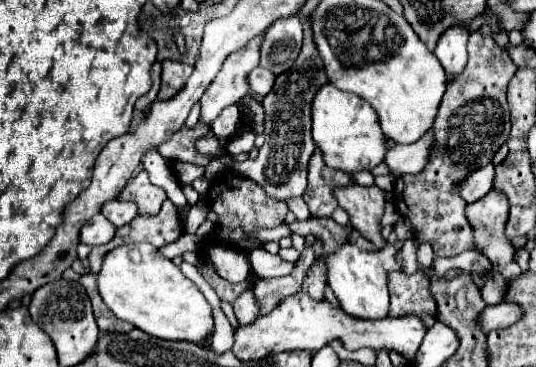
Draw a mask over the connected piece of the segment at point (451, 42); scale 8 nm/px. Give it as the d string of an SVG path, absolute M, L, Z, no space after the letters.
M453 26L453 30L445 30L445 36L439 38L435 46L435 56L445 68L447 76L461 74L467 66L467 26Z

